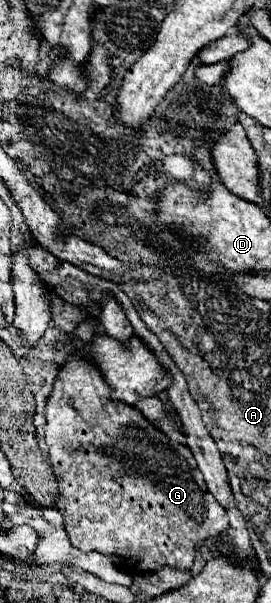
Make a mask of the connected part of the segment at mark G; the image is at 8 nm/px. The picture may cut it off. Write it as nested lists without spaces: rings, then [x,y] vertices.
[[[71,356],[59,368],[45,416],[45,440],[59,484],[57,510],[63,514],[71,544],[81,552],[99,552],[119,570],[133,574],[157,572],[163,566],[189,570],[195,560],[195,544],[229,528],[227,512],[207,490],[191,450],[153,428],[133,406],[113,404],[109,400],[109,388],[101,384],[101,376],[93,372],[93,364],[85,358]]]

